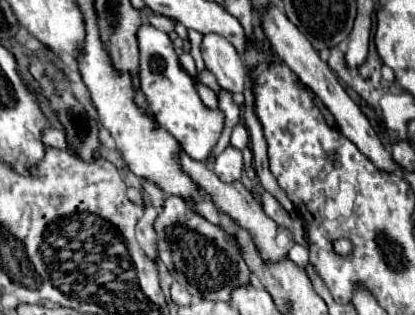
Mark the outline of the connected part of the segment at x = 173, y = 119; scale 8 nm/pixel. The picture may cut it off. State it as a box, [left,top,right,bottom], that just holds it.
[138,23,224,163]

